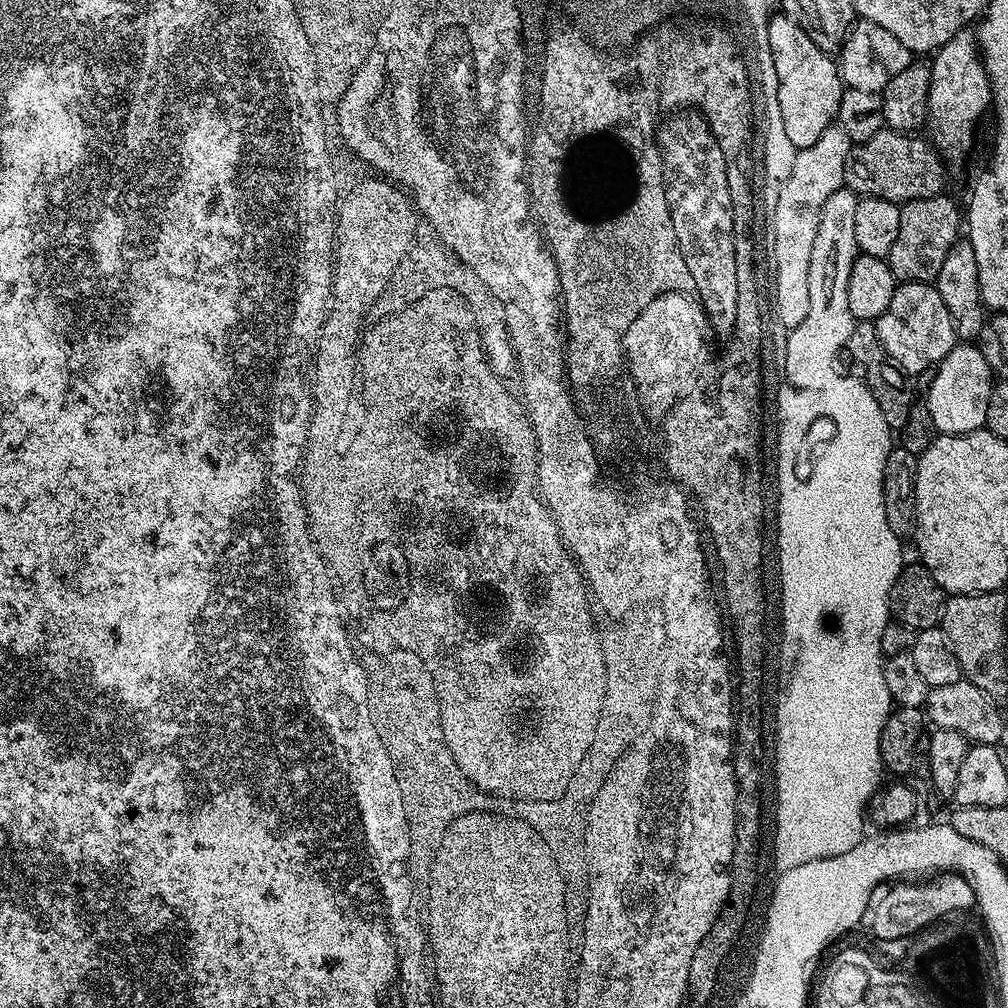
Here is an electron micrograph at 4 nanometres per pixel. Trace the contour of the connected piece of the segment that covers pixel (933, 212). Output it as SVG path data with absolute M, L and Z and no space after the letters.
M941 194L936 197L918 198L905 203L900 208L904 216L904 224L898 222L898 235L900 240L895 238L894 245L886 253L886 261L895 272L900 272L897 281L904 276L916 276L914 284L926 284L934 282L938 278L938 270L942 270L942 261L946 254L950 254L950 246L962 232L962 208L955 204L948 197L948 194Z

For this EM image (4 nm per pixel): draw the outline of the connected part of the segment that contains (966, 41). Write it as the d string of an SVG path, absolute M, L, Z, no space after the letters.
M965 30L954 34L950 42L936 49L931 57L928 110L926 128L932 131L931 143L935 151L949 165L968 156L976 140L976 123L992 103L992 87L980 58L980 46L975 31Z

